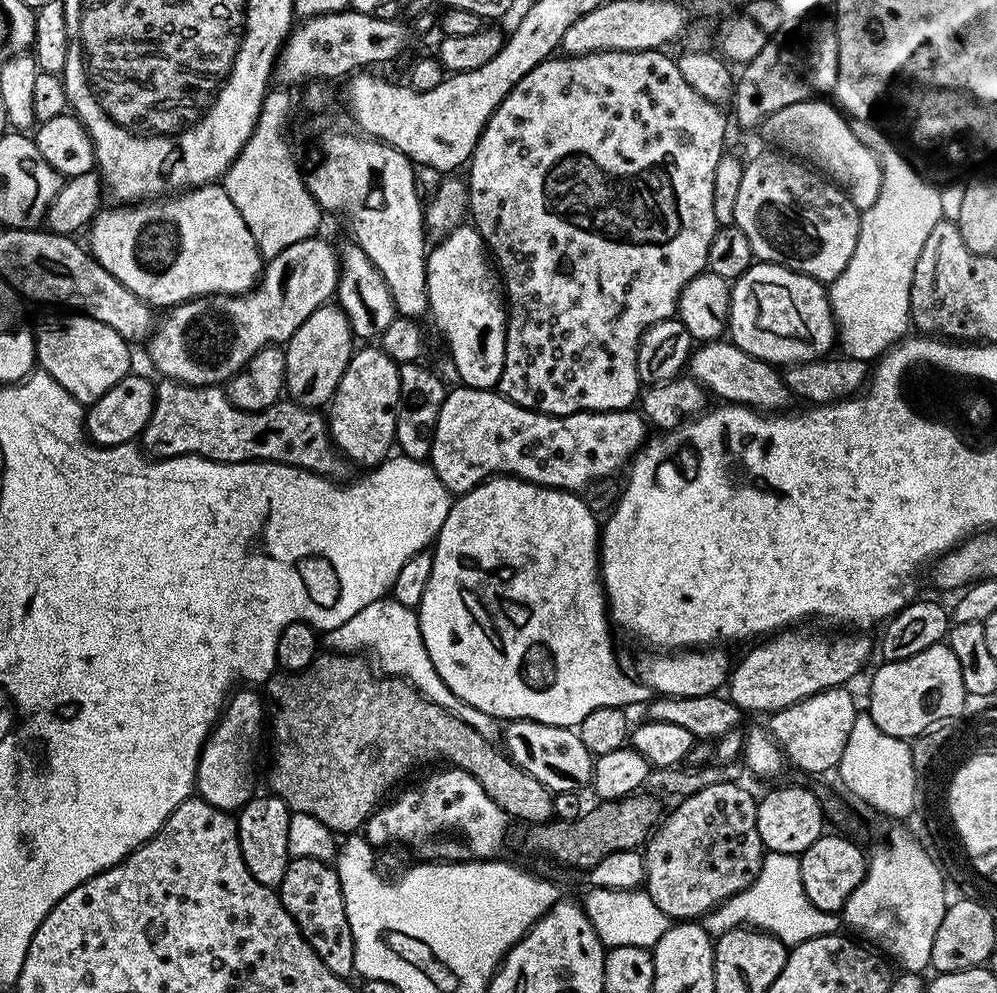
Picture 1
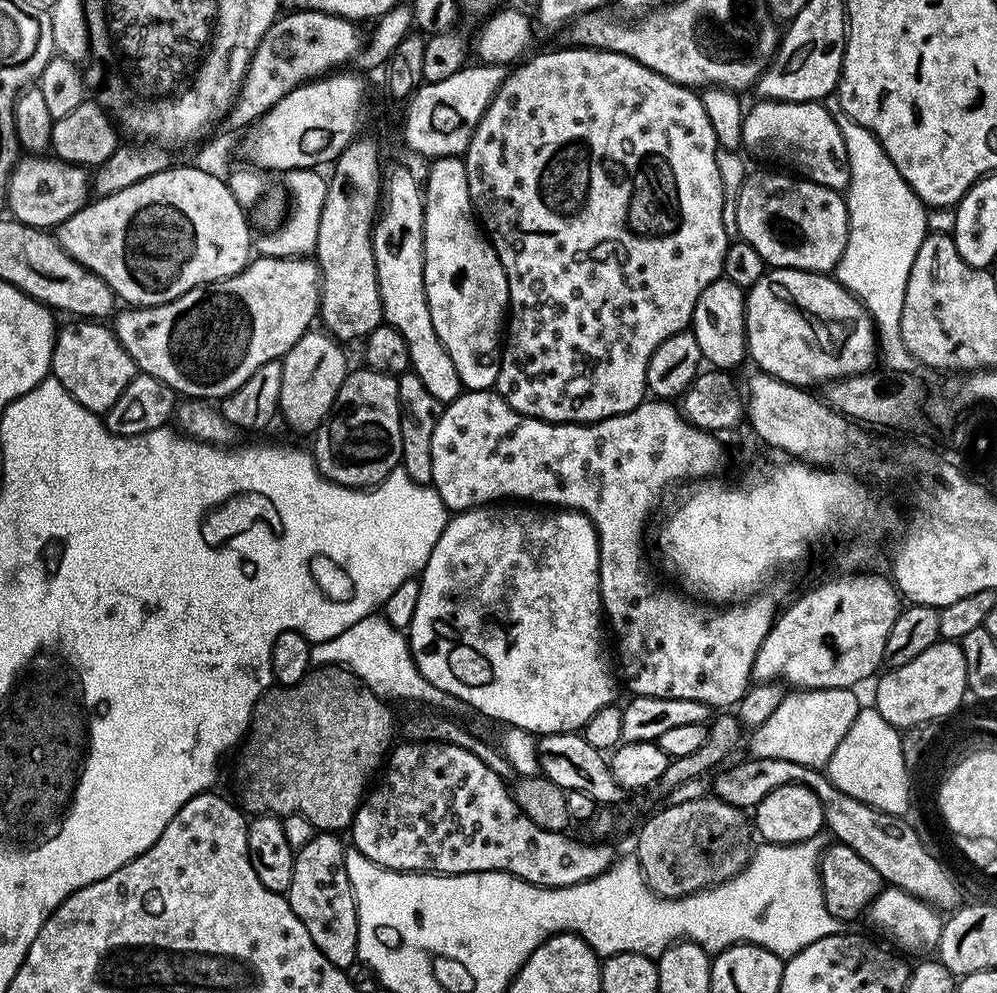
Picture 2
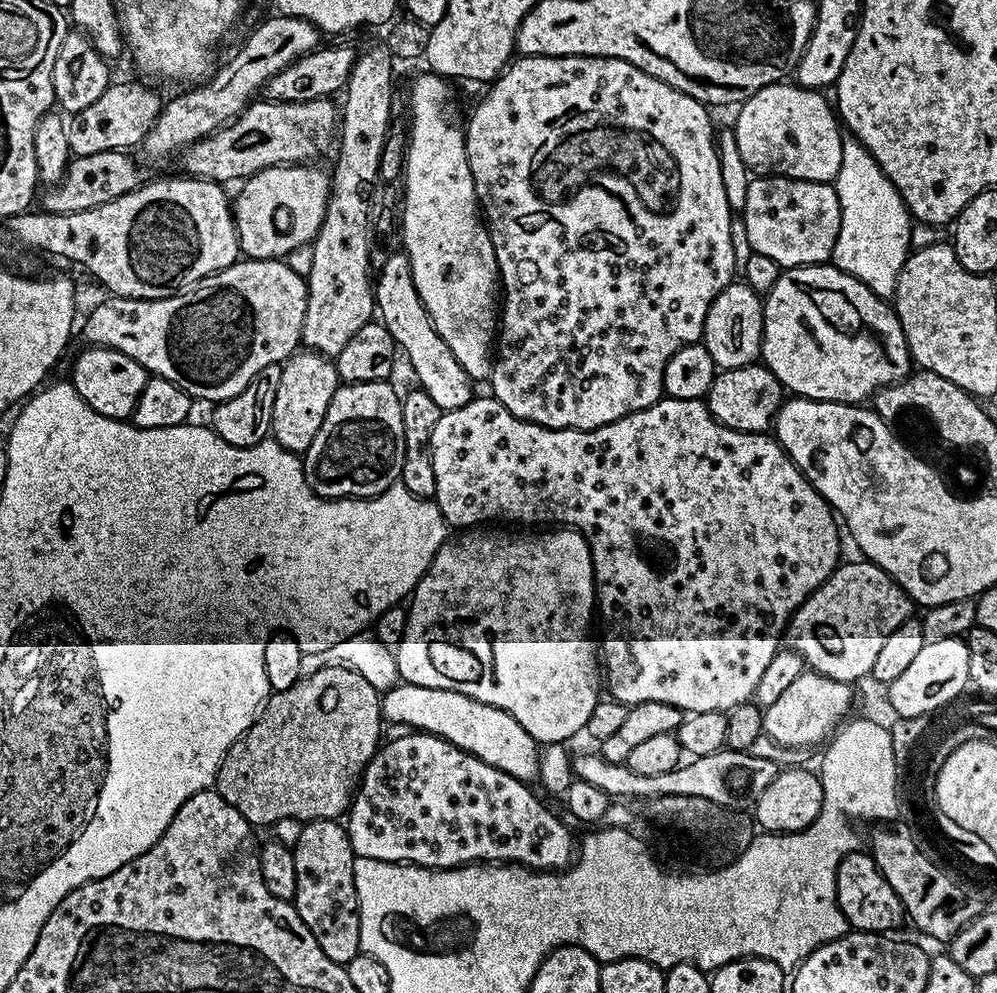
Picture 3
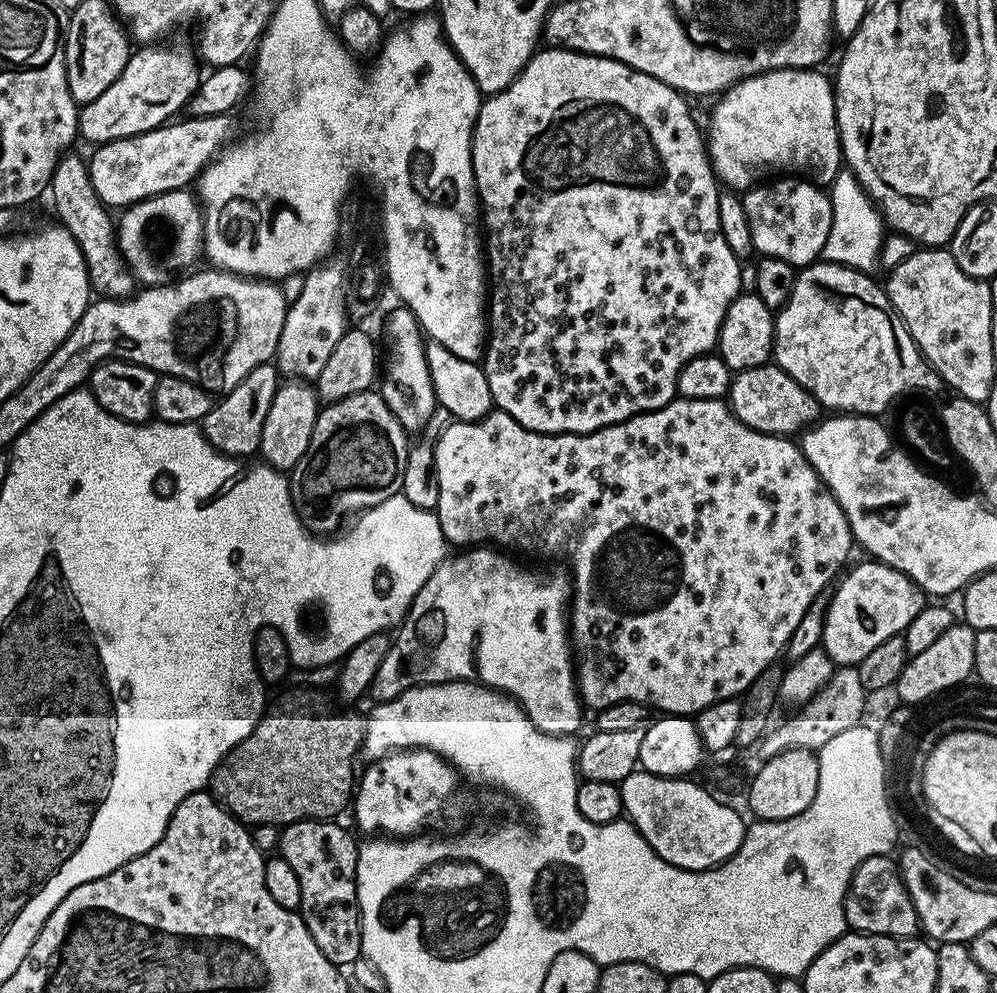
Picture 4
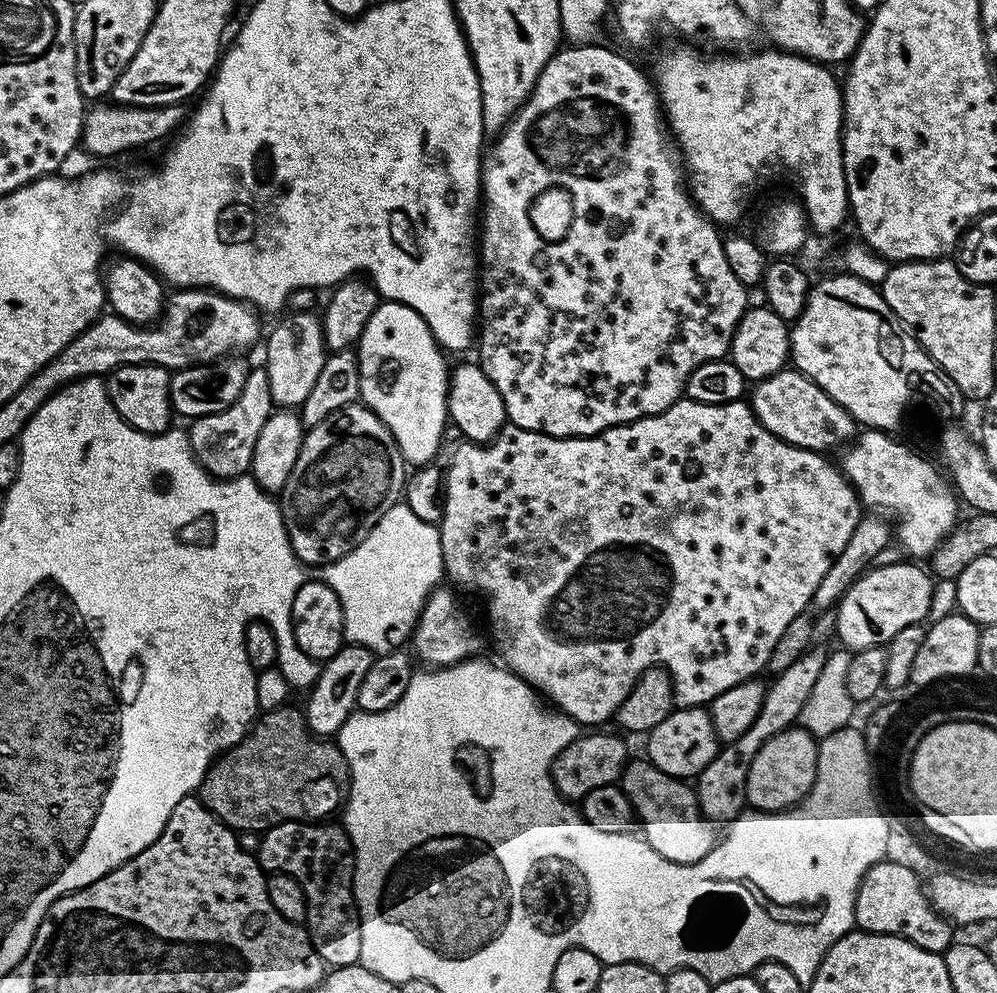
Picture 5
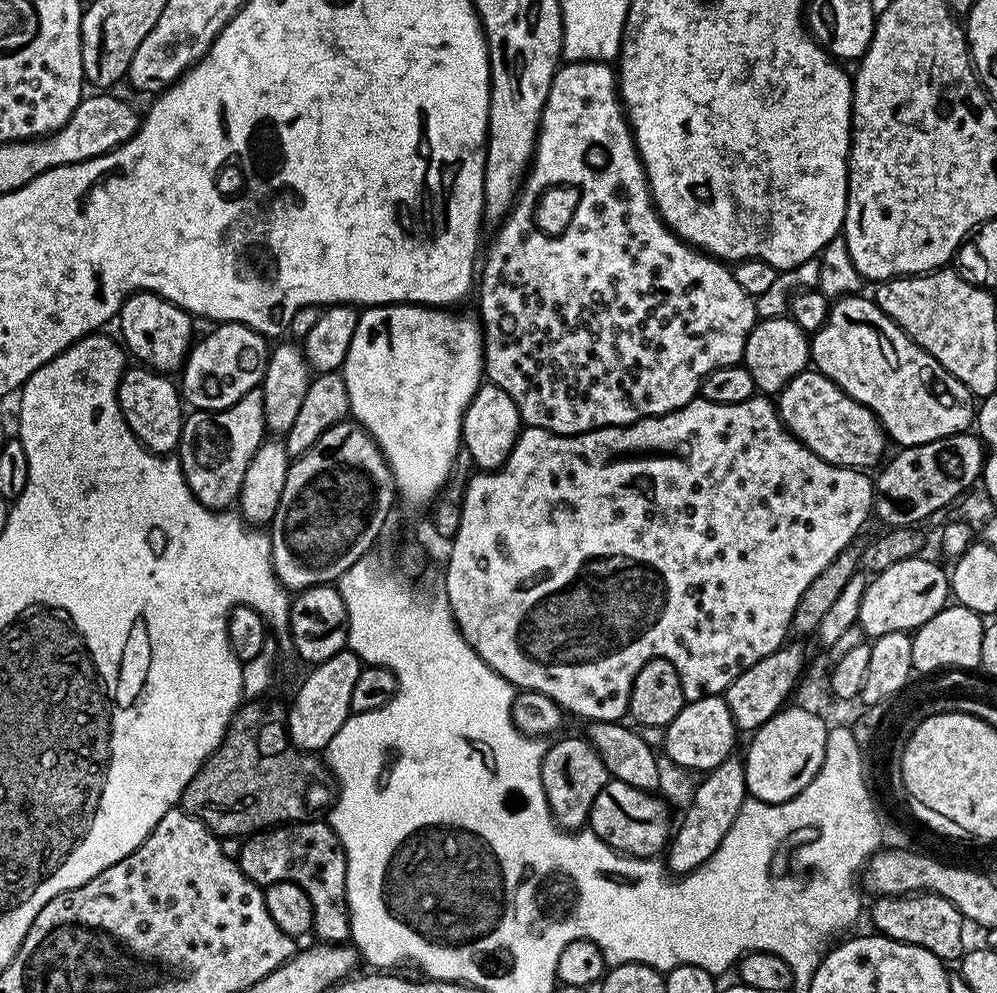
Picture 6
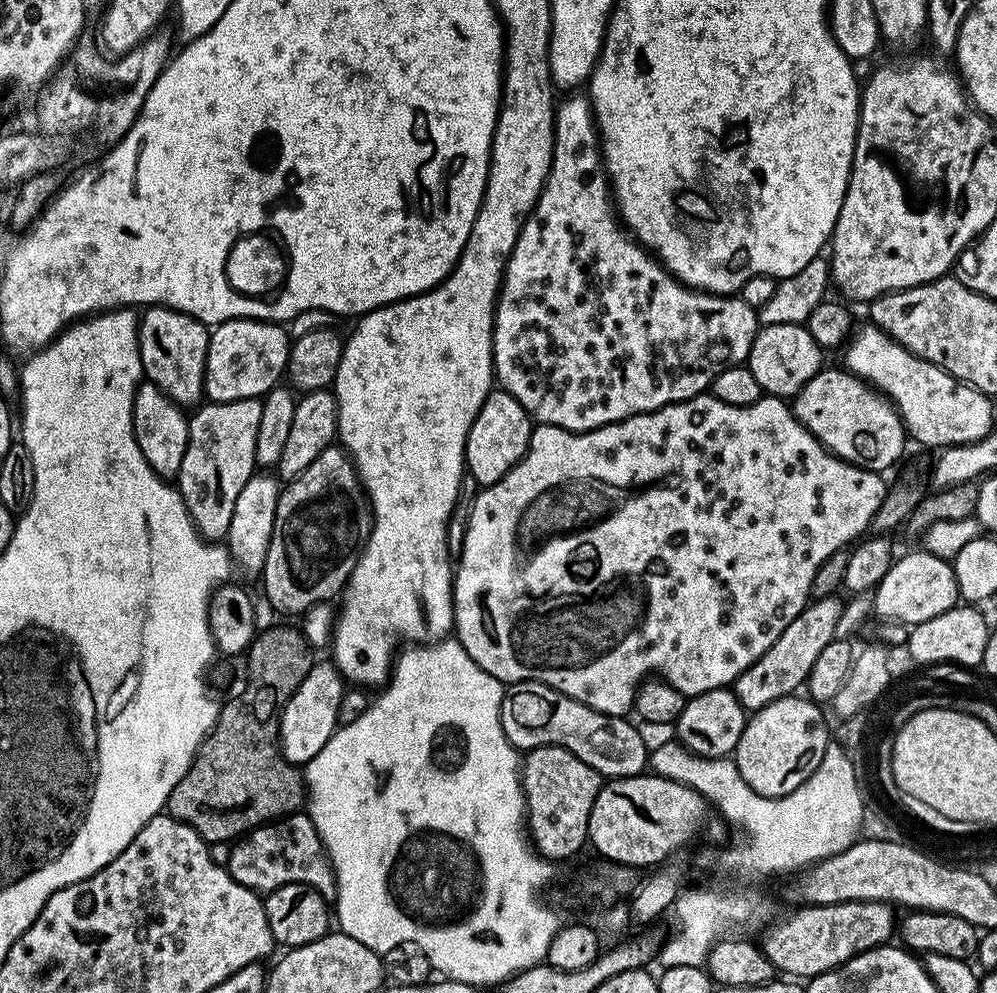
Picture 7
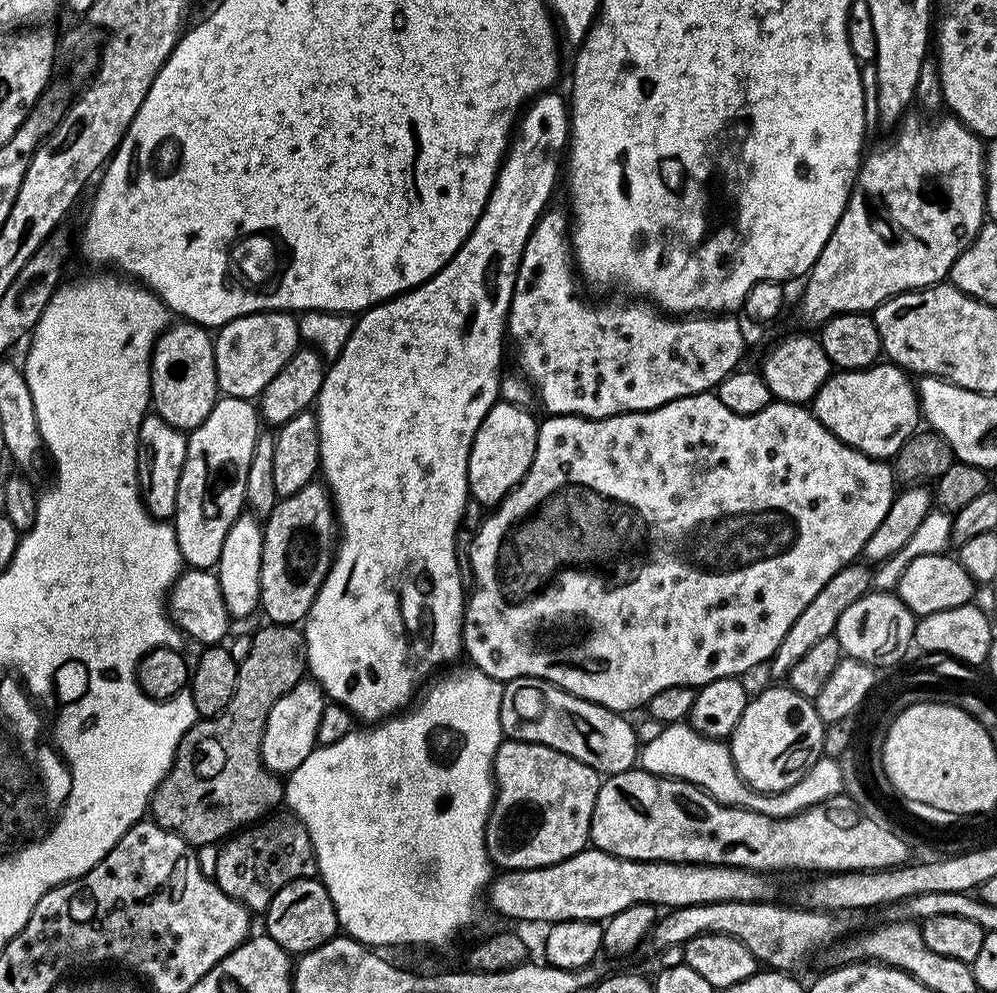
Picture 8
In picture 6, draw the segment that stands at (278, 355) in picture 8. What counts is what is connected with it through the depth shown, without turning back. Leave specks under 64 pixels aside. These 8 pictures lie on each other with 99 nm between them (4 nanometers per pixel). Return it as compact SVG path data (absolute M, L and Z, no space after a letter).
M220 322L213 328L216 329L205 340L193 343L178 380L183 399L201 412L226 410L250 390L260 388L268 365L269 337L235 322Z

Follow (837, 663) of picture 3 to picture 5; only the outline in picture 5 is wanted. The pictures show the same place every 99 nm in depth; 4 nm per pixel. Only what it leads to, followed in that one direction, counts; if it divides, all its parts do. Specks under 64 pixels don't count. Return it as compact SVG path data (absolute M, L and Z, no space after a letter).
M881 563L857 577L844 593L835 609L837 624L835 635L845 649L879 648L892 640L906 626L919 624L932 604L933 577L919 568L919 563Z

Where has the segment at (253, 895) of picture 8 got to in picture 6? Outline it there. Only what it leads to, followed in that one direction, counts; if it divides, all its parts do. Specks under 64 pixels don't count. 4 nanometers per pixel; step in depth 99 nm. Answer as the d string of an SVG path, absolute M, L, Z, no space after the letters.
M316 818L311 822L281 824L251 833L243 841L238 863L246 876L261 886L291 880L302 886L316 917L323 920L324 916L323 943L343 944L352 934L346 894L346 854L331 823L324 821L323 824L322 821Z

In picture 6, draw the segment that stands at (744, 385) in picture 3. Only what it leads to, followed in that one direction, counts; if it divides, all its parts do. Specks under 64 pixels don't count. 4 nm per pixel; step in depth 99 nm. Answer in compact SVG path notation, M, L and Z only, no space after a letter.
M815 370L799 372L785 388L780 389L778 399L774 407L780 423L815 456L828 464L872 470L868 468L877 463L876 468L885 459L886 433L880 421L868 408L847 396L834 381L822 373Z

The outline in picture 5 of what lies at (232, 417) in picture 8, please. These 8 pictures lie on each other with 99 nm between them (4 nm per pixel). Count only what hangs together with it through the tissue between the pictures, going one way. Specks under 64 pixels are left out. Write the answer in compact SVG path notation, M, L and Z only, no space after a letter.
M253 367L246 378L246 386L242 386L242 394L232 405L218 414L198 416L191 421L192 428L187 429L187 434L192 455L209 474L221 480L245 475L252 467L254 442L258 442L258 434L262 434L262 426L273 411L268 376L263 367Z

